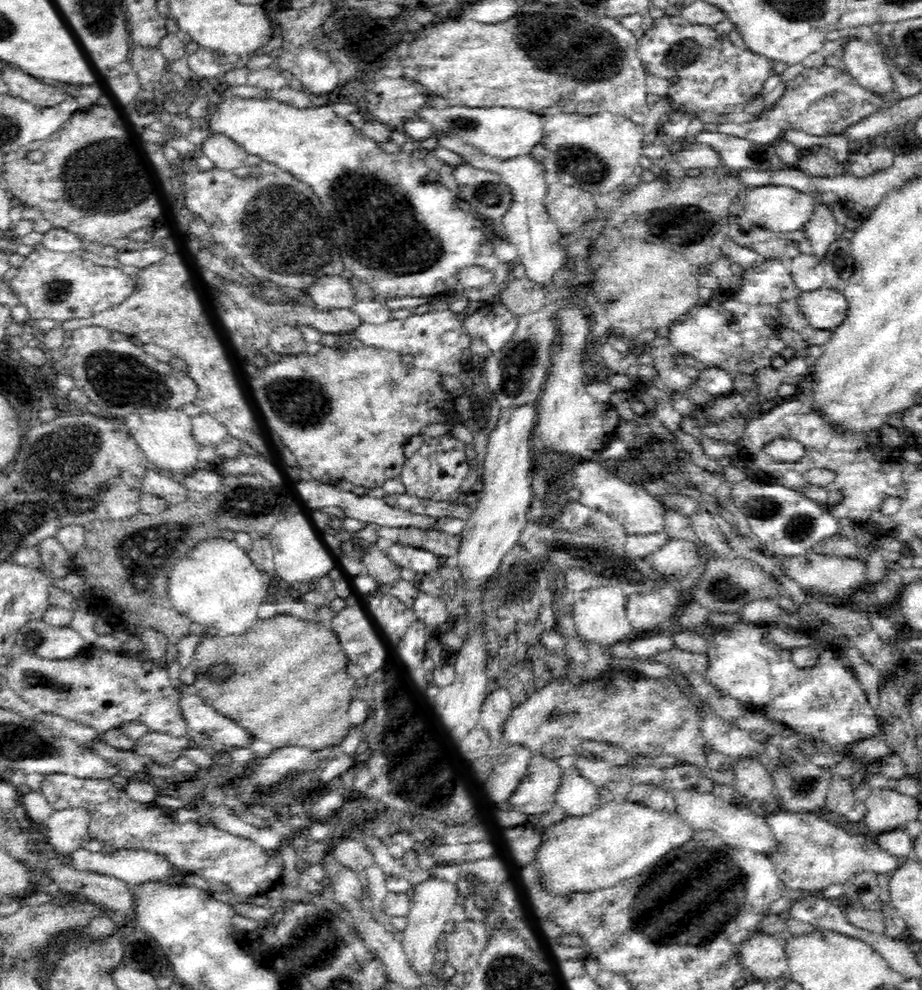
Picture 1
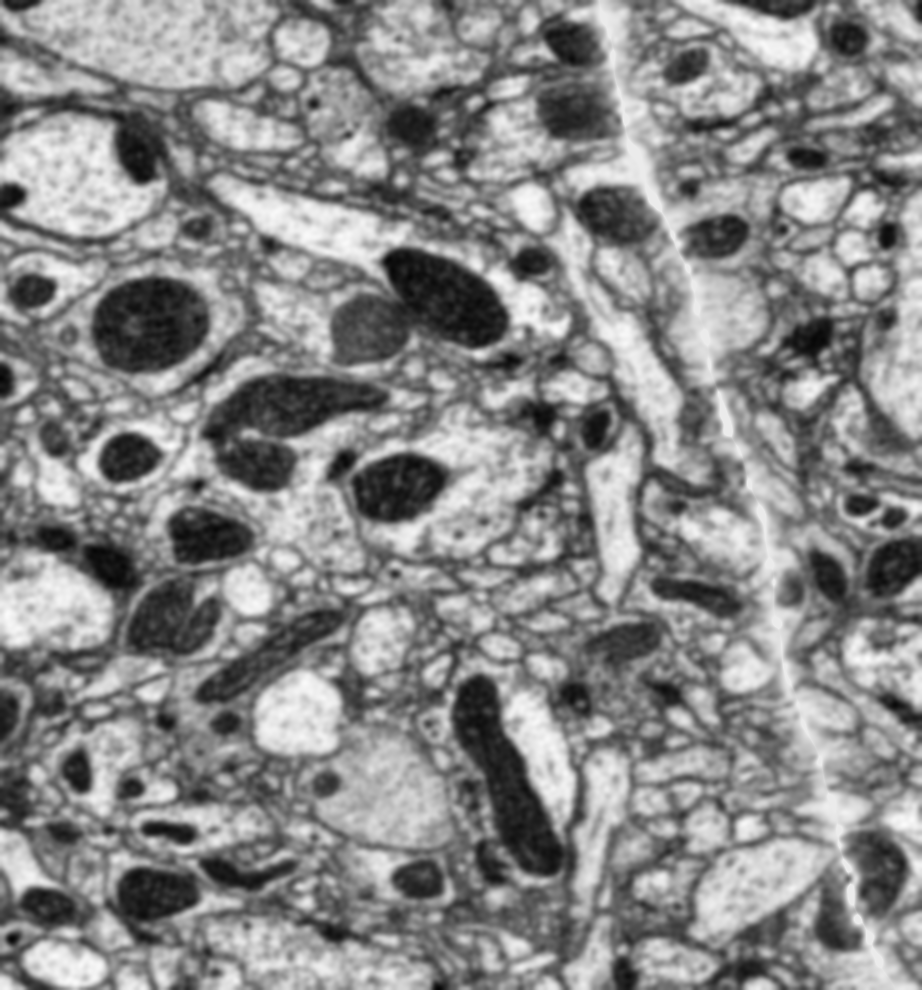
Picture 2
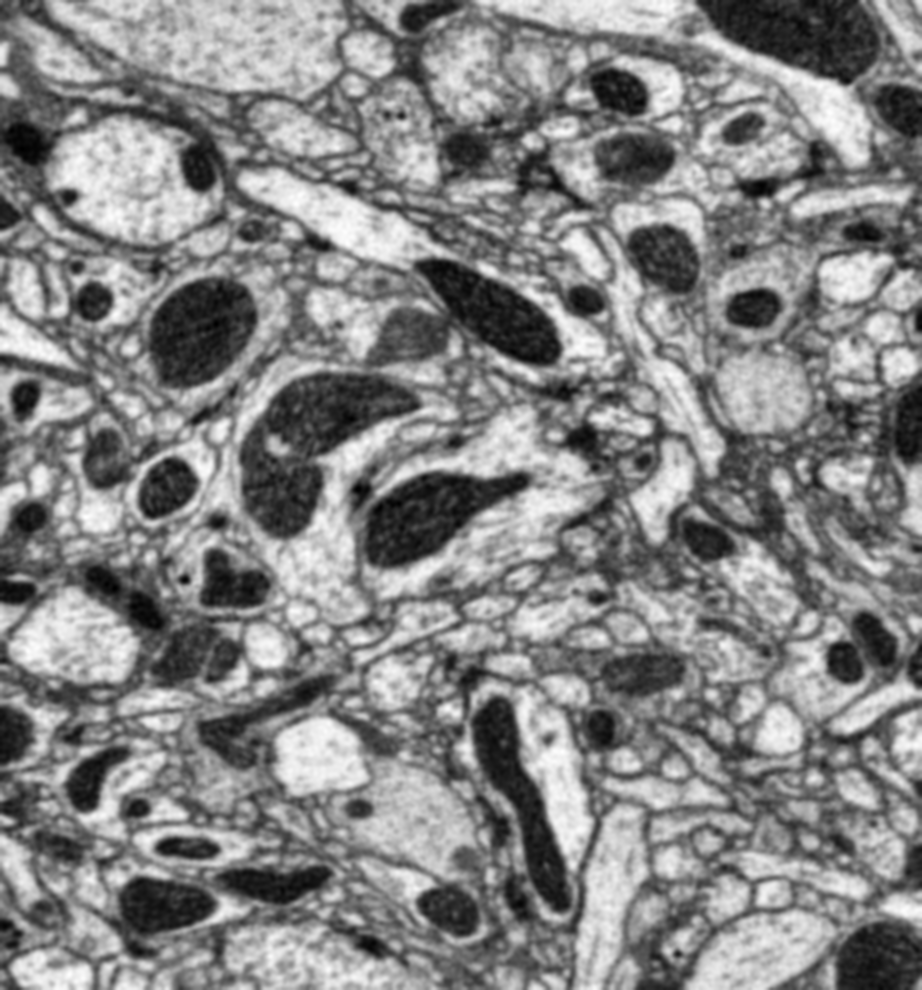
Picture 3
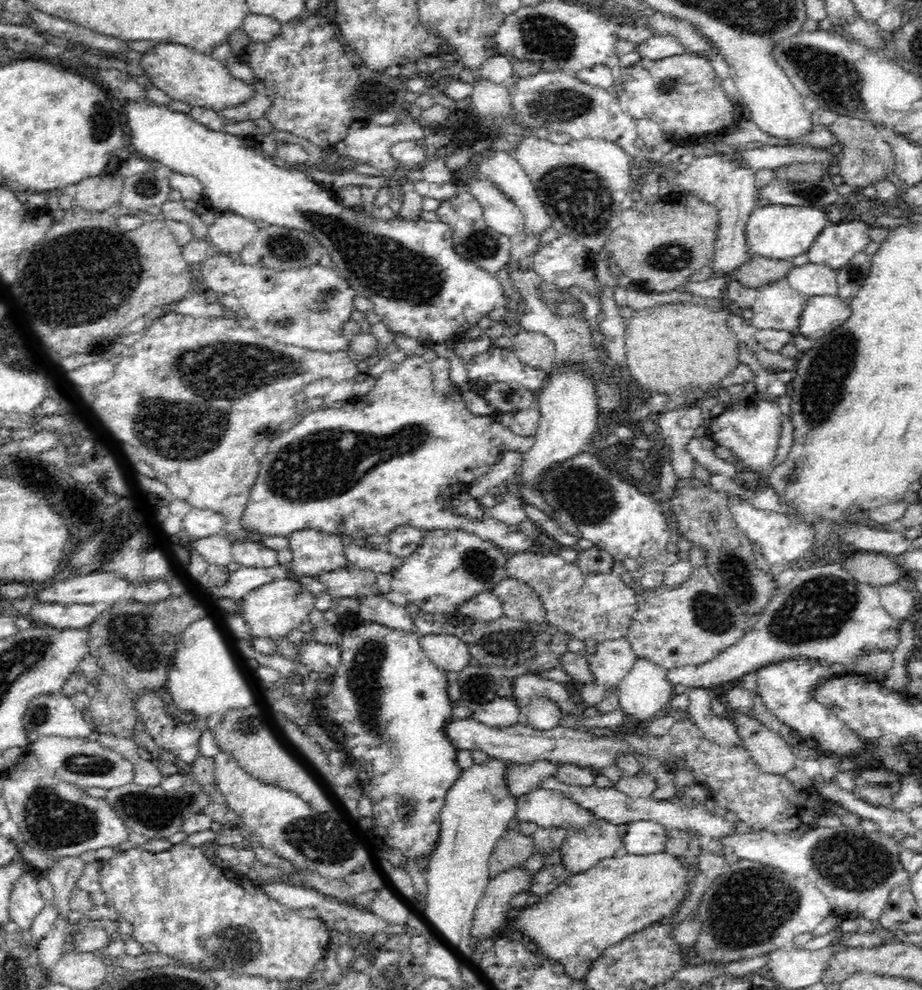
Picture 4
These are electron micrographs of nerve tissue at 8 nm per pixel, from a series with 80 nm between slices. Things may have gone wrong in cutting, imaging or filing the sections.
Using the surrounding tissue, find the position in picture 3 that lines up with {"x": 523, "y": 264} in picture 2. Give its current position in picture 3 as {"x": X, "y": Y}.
{"x": 579, "y": 301}

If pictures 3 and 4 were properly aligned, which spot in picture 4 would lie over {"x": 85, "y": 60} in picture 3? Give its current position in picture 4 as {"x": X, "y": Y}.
{"x": 3, "y": 0}

